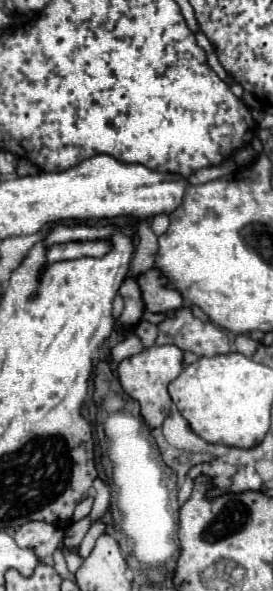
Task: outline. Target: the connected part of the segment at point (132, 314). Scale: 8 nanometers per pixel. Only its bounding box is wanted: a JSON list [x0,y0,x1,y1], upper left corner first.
[116,279,144,331]

